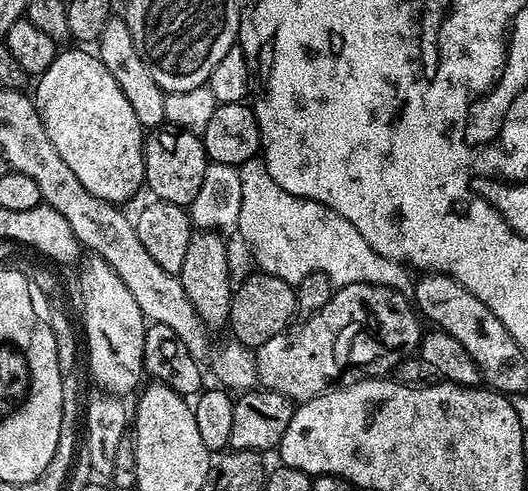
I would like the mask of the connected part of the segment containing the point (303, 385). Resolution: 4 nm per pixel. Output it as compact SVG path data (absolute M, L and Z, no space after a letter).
M355 282L349 286L339 287L322 309L305 317L303 321L301 326L292 324L287 330L270 336L270 340L266 340L254 350L259 385L265 390L278 392L297 403L307 402L309 398L324 393L337 381L335 378L347 366L368 366L379 358L390 357L391 354L399 355L401 352L415 351L422 337L421 319L413 303L405 295L385 286L375 286L365 282Z

